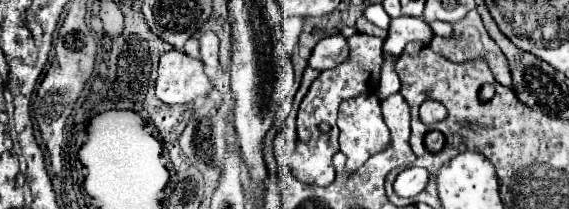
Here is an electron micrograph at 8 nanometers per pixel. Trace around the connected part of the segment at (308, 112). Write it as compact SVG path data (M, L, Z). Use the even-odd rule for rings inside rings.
M356 33L348 39L350 45L350 57L336 69L322 71L320 77L310 85L306 97L300 103L298 109L298 141L296 151L292 153L288 161L288 171L302 183L308 185L320 185L326 187L334 181L334 167L332 167L332 155L338 151L339 129L336 126L336 115L340 101L354 97L356 93L374 93L380 79L380 67L382 67L382 39L372 35ZM318 123L330 123L332 129L328 133L322 133L318 129Z

